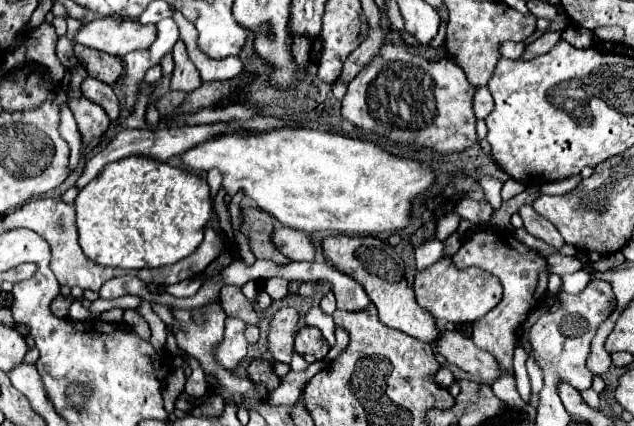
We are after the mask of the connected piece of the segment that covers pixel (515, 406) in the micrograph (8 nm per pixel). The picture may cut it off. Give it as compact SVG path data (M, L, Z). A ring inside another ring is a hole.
M502 374L500 380L494 384L494 392L496 392L496 396L500 400L506 402L508 408L512 408L512 410L522 410L524 408L524 402L518 396L516 382L514 382L514 376L512 374Z

